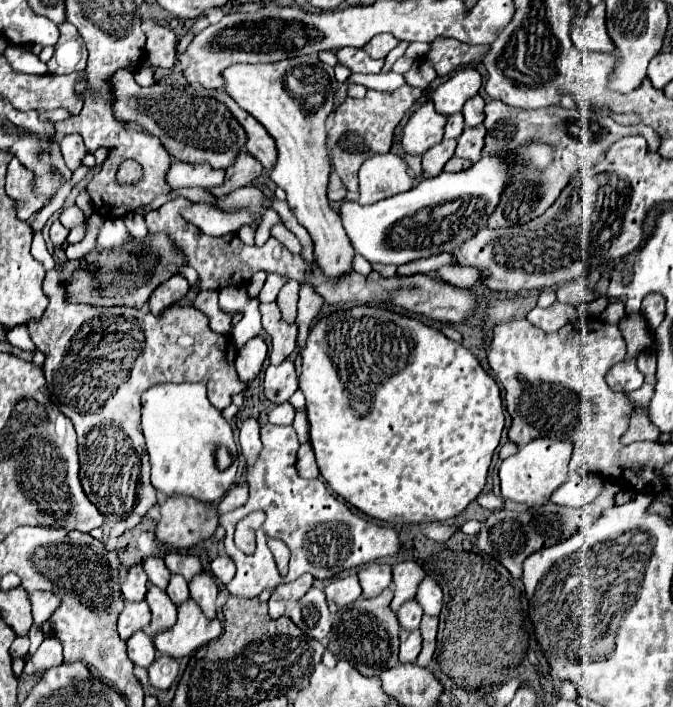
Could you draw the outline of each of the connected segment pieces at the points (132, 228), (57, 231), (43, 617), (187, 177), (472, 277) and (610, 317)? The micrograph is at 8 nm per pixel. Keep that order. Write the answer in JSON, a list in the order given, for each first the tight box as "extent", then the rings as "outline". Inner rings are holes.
[{"extent":[122,212,147,239],"outline":[[[130,212],[128,215],[122,217],[122,220],[126,225],[128,232],[134,238],[144,239],[144,237],[147,235],[147,227],[144,222],[143,215],[137,214],[135,212]]]},{"extent":[50,221,68,247],"outline":[[[54,221],[52,227],[50,227],[50,239],[52,239],[52,245],[54,245],[54,247],[62,245],[62,243],[66,241],[66,237],[68,237],[68,229],[66,229],[60,221]]]},{"extent":[28,591,58,625],"outline":[[[34,591],[28,593],[30,603],[32,603],[32,615],[34,615],[34,623],[42,625],[48,621],[48,617],[54,613],[54,609],[58,607],[58,597],[54,593],[48,591]]]},{"extent":[166,161,226,191],"outline":[[[172,161],[166,181],[172,189],[184,189],[184,187],[202,187],[210,191],[212,187],[222,185],[226,171],[222,169],[212,169],[210,165],[194,165],[194,163],[182,163],[182,161]]]},{"extent":[436,265,480,287],"outline":[[[446,265],[446,267],[440,267],[436,273],[440,279],[446,279],[456,287],[460,287],[460,285],[472,287],[480,277],[480,273],[470,265]]]},{"extent":[602,301,626,324],"outline":[[[612,301],[606,307],[606,311],[602,313],[602,321],[610,324],[618,324],[624,317],[626,317],[626,309],[624,309],[624,303],[622,301]]]}]

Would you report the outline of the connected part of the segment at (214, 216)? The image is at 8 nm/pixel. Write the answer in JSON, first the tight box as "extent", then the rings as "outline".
{"extent":[182,203,252,237],"outline":[[[194,203],[192,207],[186,207],[182,211],[182,215],[194,223],[196,227],[200,227],[204,233],[220,237],[226,233],[236,233],[242,225],[250,225],[252,223],[252,215],[248,211],[236,211],[236,213],[226,213],[220,209],[214,209],[206,203]]]}

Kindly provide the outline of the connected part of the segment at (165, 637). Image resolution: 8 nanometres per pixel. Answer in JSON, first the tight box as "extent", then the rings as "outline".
{"extent":[154,599,222,659],"outline":[[[190,599],[178,607],[178,621],[170,631],[154,635],[154,647],[158,653],[184,659],[192,655],[202,645],[220,637],[222,625],[218,619],[210,621],[204,617],[202,609]]]}

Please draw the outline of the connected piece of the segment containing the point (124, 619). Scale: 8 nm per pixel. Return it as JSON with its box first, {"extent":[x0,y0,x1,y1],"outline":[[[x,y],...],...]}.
{"extent":[118,601,150,641],"outline":[[[146,601],[126,603],[124,611],[118,617],[118,633],[124,641],[128,641],[136,631],[144,629],[150,623],[150,609]]]}

